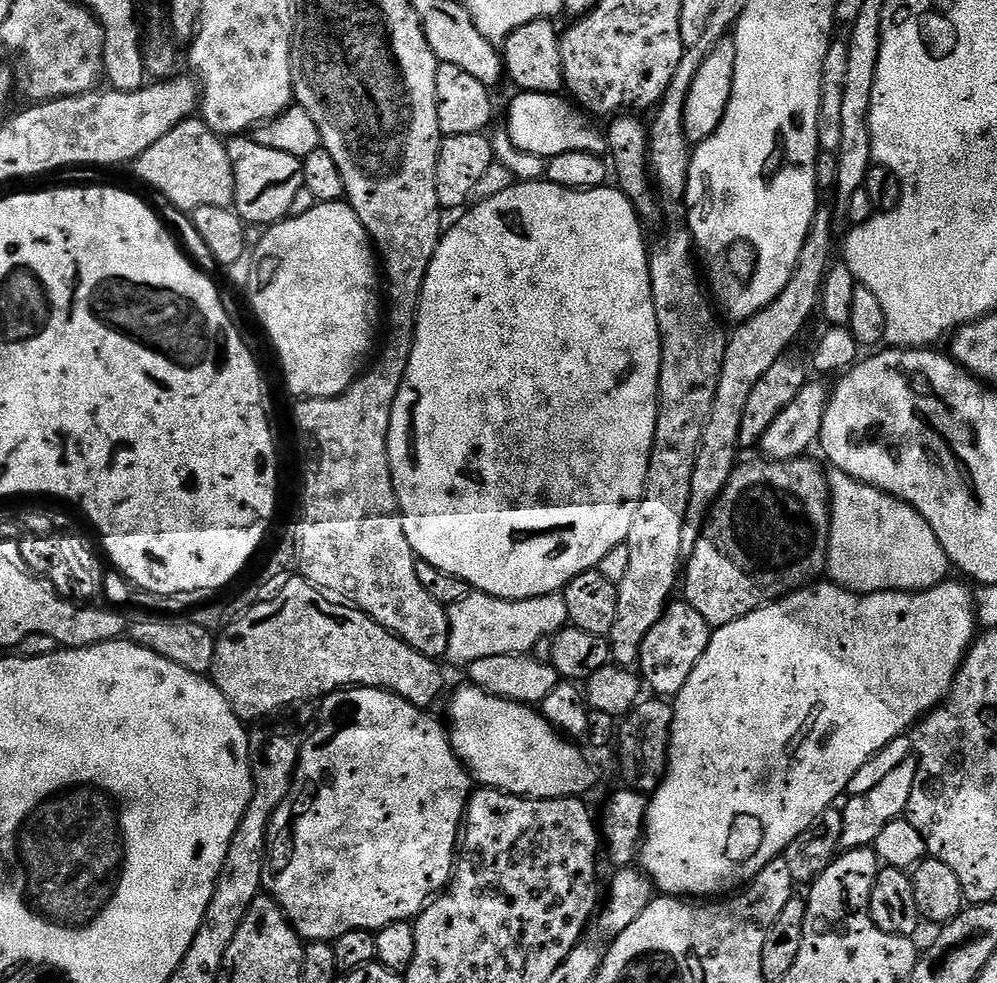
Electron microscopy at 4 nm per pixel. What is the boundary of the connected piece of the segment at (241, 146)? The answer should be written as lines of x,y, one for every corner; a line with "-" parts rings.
247,135
233,136
227,141
228,166
232,173
232,203
234,211
244,219
245,225
271,226
285,219
294,206
294,197
304,188
304,165
301,157
291,156
282,150
262,146
255,138

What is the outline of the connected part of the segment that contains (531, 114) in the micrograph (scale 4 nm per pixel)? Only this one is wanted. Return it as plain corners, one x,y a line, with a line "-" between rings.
520,92
508,108
506,131
519,152
535,156
551,158
574,151
600,154
605,151
606,136
601,129
600,132
596,129
595,123
597,121
591,115
585,114
563,95

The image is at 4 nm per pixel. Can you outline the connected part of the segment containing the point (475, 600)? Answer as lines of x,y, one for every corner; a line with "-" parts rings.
472,590
462,602
449,604
447,609
450,626
447,659
461,666
498,654
522,656
531,653
538,642
555,636
568,624
566,602
560,594
529,600
503,600

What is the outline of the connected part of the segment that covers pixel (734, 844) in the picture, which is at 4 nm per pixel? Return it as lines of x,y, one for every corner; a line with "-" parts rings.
817,582
808,585
806,588
801,588
799,592
791,592
788,596
782,597
781,600
776,600
773,604
767,604
765,608
754,610
726,626
715,629
710,642
706,646
706,654
702,654
702,658
698,658
698,666
694,666
694,670
690,670
690,678
686,678
686,686
682,686
680,693
674,697
672,733
670,734
670,746
668,747
668,772
665,774
659,788
651,793
648,801
648,822
644,829
644,839
638,853
638,864
646,873
648,879
652,881
655,891
665,896
677,898
720,898
725,894
735,893
745,882
751,882
771,860
783,857
784,851
790,846
790,842
794,842
794,838
798,838
798,834
802,834
808,829
810,822
814,822
814,818
818,818
818,814
822,814
827,808
833,807
840,795
843,797
847,793
850,778
854,778
854,774
858,774
858,769
874,754
878,754
878,750
882,750
882,746
894,742
894,738
905,735
913,725
923,720
933,708
940,707
944,702
944,697
952,691
952,684
956,681
956,671
960,669
964,656
971,648
972,641
978,635
976,601
970,588
968,592
967,586
969,587
969,585
964,584
945,582
935,584
933,588
927,588
924,592
866,592
861,594
859,592
847,592
840,585
831,582

